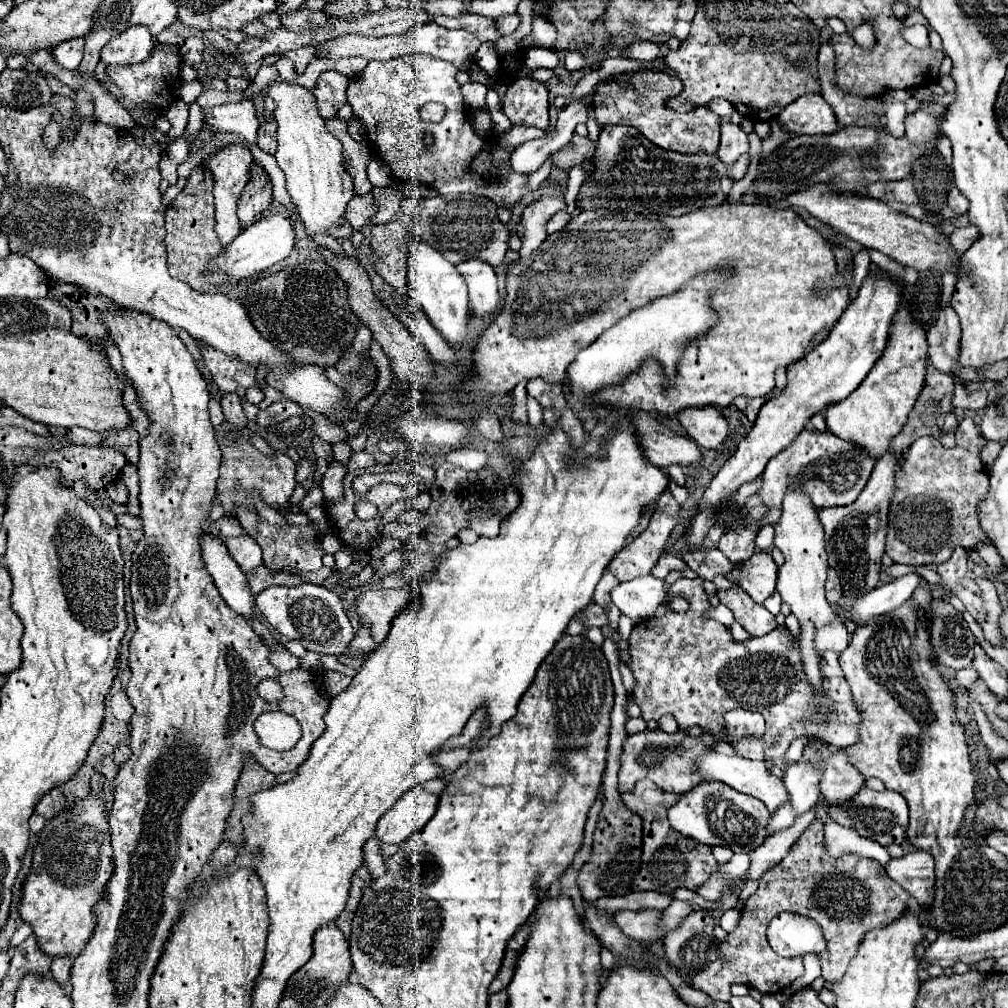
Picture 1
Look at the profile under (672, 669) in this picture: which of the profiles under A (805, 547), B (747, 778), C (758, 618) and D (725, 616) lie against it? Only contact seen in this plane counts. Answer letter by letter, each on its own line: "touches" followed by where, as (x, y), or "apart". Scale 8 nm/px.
A: touches (821, 661)
B: touches (750, 758)
C: touches (765, 634)
D: touches (713, 618)

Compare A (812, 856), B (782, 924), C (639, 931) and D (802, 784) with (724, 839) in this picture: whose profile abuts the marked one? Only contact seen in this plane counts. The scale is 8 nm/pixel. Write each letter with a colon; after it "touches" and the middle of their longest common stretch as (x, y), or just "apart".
A: apart
B: apart
C: apart
D: touches (767, 824)

